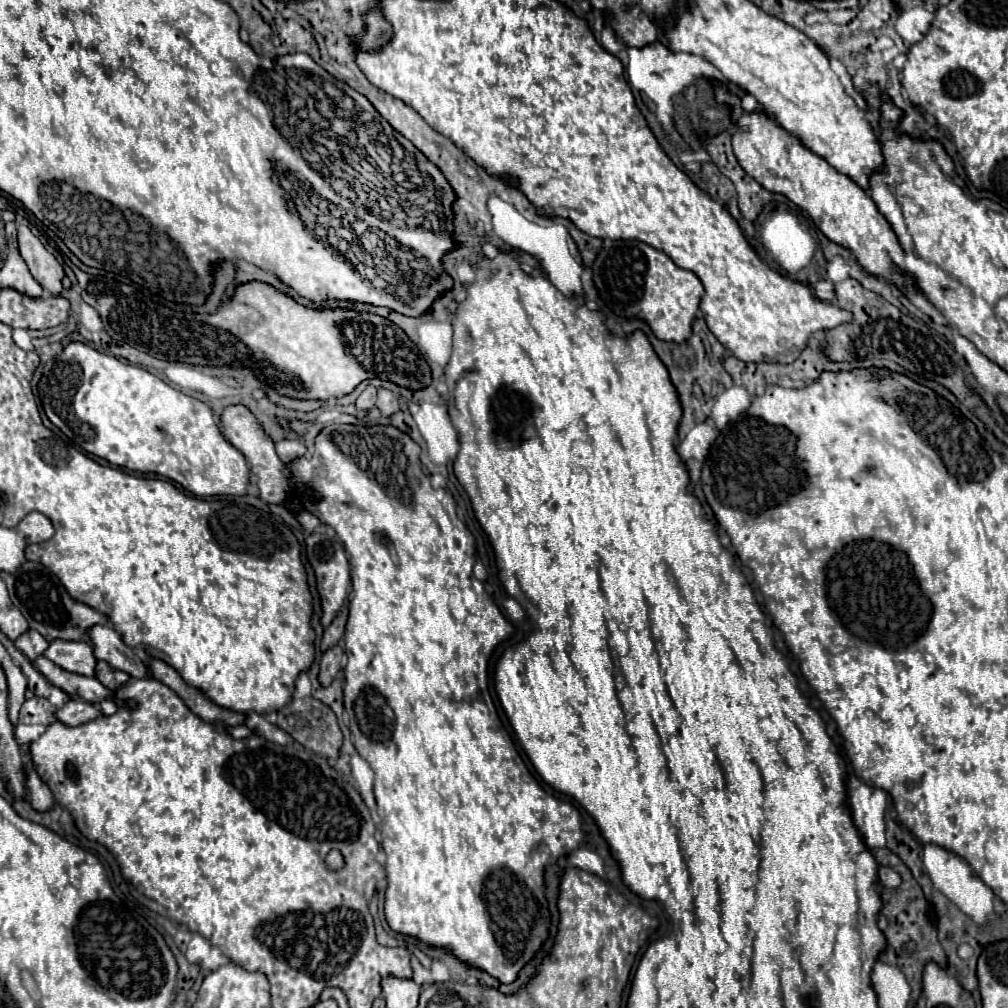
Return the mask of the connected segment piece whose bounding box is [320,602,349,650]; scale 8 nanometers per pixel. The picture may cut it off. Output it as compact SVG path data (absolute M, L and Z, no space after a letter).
M345 602L345 606L341 608L341 612L337 614L337 618L324 630L320 643L321 650L327 650L327 648L335 646L342 638L347 622L347 612L349 612L349 602Z

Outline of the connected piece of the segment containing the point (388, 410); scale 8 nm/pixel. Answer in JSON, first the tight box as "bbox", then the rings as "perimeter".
{"bbox":[377,388,399,418],"perimeter":[[[381,388],[379,396],[377,396],[377,408],[379,408],[381,416],[389,418],[389,416],[393,416],[393,414],[399,412],[399,400],[397,400],[397,396],[393,392]]]}

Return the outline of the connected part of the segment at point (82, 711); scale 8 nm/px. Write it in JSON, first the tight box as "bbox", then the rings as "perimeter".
{"bbox":[55,698,101,726],"perimeter":[[[79,698],[69,700],[61,710],[55,712],[55,718],[59,722],[63,722],[65,726],[79,726],[83,722],[89,722],[89,720],[97,718],[97,716],[101,716],[101,712],[95,706],[91,706],[89,702],[79,700]]]}

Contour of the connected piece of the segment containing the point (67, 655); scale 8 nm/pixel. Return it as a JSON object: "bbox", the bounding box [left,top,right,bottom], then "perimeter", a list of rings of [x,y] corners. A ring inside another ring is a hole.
{"bbox":[43,638,97,676],"perimeter":[[[59,638],[57,642],[49,642],[49,648],[43,652],[43,656],[59,668],[81,676],[93,676],[93,668],[97,662],[87,642],[69,642]]]}

